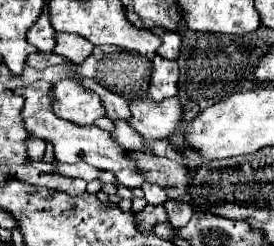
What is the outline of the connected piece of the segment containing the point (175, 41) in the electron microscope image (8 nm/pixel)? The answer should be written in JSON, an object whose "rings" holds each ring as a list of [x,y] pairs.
{"rings":[[[154,28],[152,30],[156,36],[160,36],[162,40],[162,46],[158,48],[158,54],[162,58],[168,58],[168,60],[176,60],[180,56],[180,48],[182,48],[182,42],[180,42],[180,36],[174,34],[174,32],[166,32],[162,28]]]}

